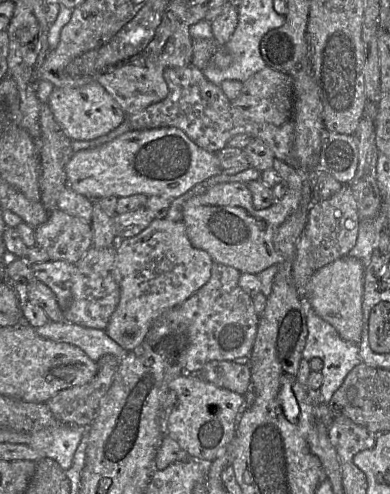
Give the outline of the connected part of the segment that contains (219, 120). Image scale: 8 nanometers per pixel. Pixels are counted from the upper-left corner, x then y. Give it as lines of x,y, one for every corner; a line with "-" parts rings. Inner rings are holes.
193,65
171,67
164,71
168,85
167,97
142,111
126,115
131,130
176,127
184,131
201,148
217,154
238,134
248,134
262,140
275,157
297,167
294,152
294,124
292,120
280,126
253,121
243,116
223,93
220,85
206,79
203,70

